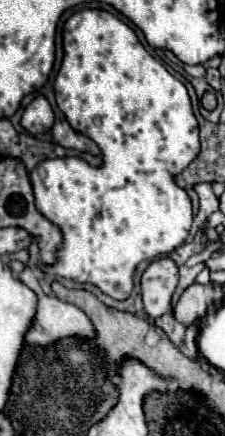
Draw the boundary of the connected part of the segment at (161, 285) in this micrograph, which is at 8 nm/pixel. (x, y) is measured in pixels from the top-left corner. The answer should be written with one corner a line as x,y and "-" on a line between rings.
170,258
154,260
140,278
144,310
150,318
158,318
172,308
172,294
178,284
178,266

